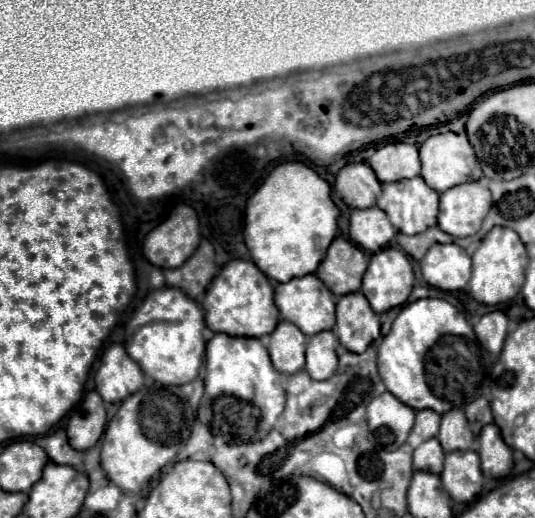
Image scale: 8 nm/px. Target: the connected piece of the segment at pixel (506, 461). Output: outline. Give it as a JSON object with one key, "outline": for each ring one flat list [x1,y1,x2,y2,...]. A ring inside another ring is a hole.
{"outline":[[484,425,480,435,480,465,486,477,504,477,512,469,512,449,504,443,498,425]]}

